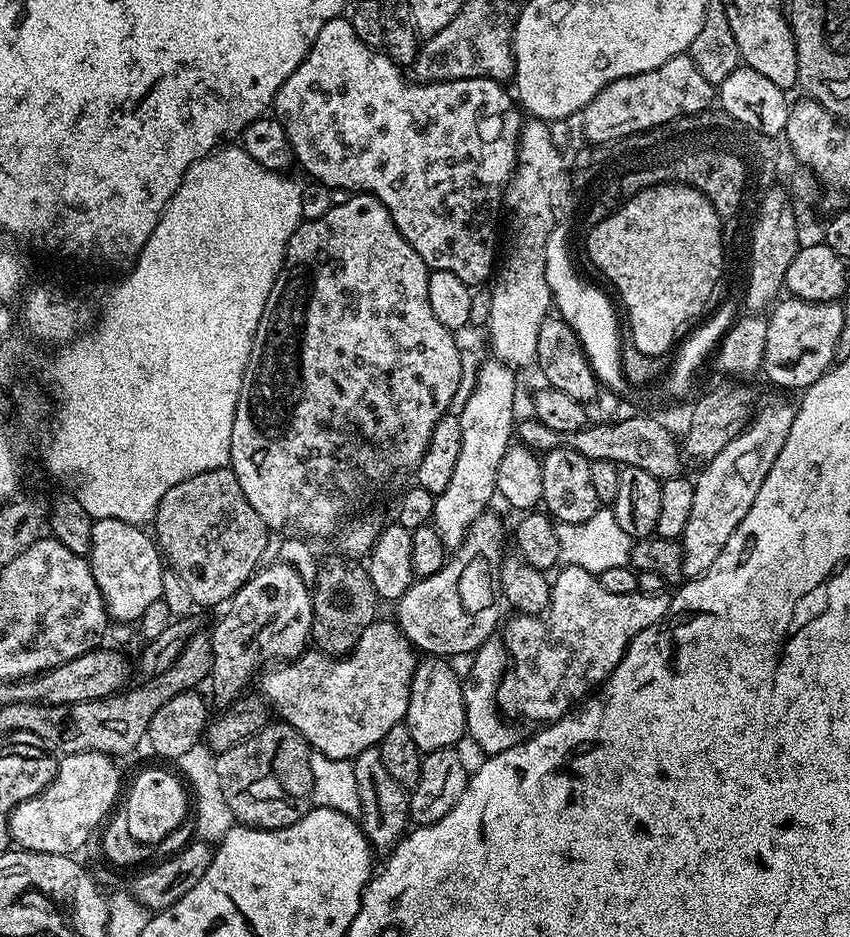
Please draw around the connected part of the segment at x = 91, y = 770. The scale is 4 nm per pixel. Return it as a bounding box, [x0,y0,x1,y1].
[8,752,109,856]

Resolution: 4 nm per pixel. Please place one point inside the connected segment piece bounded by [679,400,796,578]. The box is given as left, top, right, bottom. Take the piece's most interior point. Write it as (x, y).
(727, 486)

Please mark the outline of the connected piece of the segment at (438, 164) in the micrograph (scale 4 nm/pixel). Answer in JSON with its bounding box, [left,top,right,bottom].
[274,18,522,286]

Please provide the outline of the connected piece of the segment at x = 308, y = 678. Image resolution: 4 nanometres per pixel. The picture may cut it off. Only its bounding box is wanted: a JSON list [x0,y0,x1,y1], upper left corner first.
[258,618,410,760]

